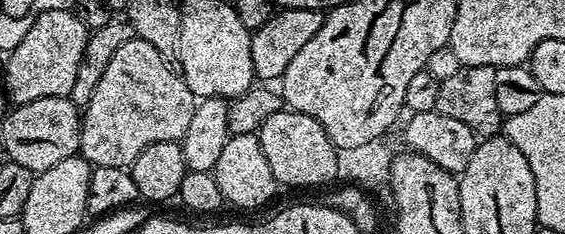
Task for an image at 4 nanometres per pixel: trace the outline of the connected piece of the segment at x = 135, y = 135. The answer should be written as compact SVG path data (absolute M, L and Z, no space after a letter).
M133 38L114 53L114 58L110 58L90 102L82 110L79 155L93 168L118 166L131 169L134 158L138 158L146 146L154 146L154 142L183 141L197 103L198 97L192 93L190 86L186 86L179 71L162 54L158 54L150 42Z

